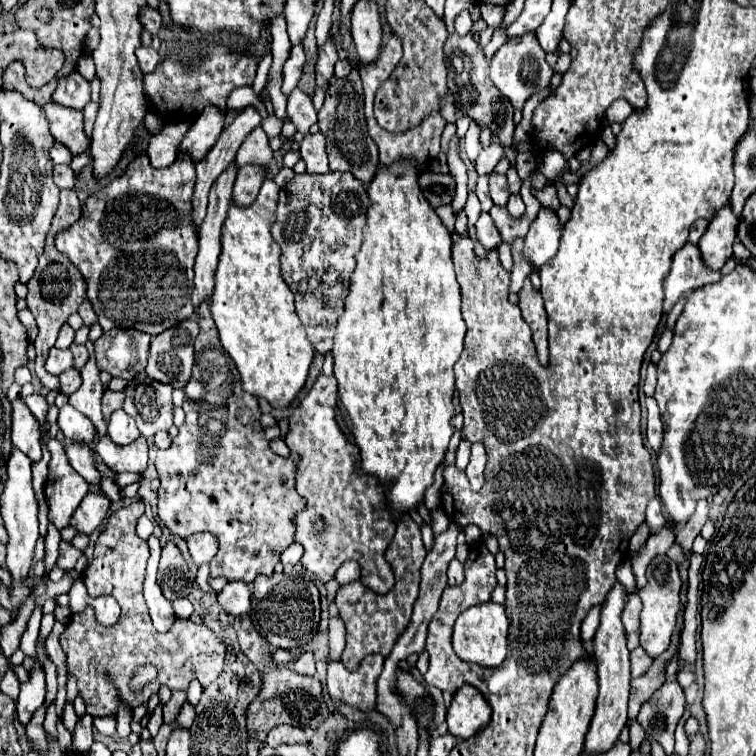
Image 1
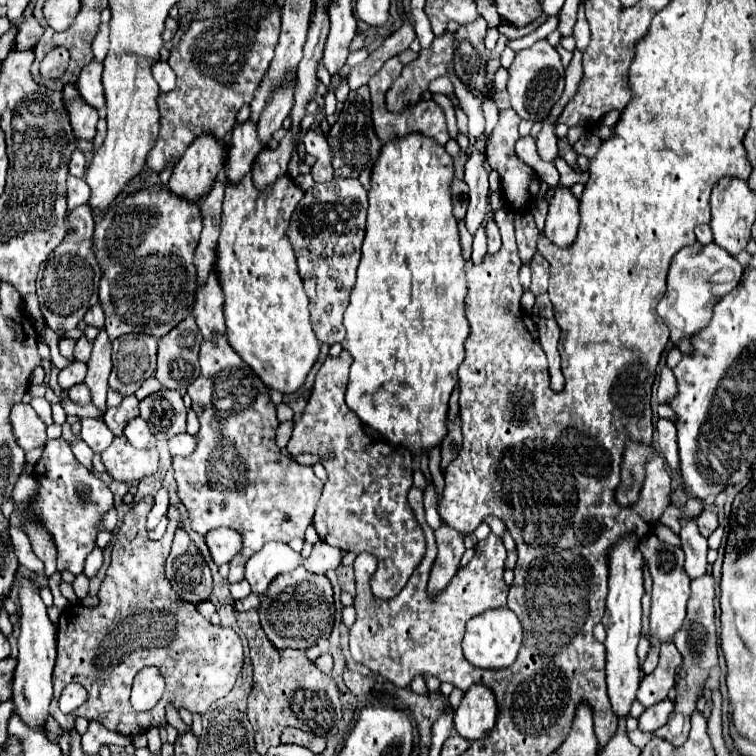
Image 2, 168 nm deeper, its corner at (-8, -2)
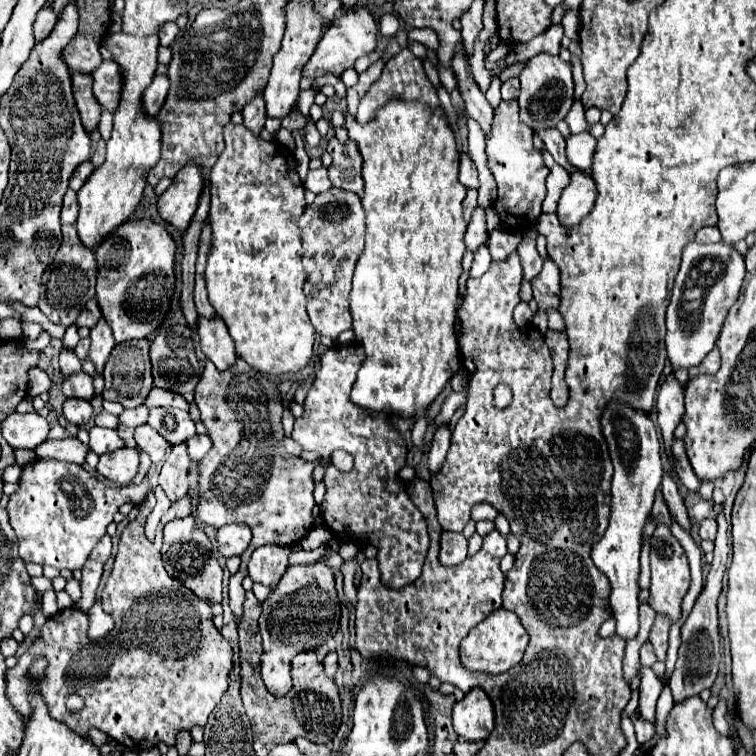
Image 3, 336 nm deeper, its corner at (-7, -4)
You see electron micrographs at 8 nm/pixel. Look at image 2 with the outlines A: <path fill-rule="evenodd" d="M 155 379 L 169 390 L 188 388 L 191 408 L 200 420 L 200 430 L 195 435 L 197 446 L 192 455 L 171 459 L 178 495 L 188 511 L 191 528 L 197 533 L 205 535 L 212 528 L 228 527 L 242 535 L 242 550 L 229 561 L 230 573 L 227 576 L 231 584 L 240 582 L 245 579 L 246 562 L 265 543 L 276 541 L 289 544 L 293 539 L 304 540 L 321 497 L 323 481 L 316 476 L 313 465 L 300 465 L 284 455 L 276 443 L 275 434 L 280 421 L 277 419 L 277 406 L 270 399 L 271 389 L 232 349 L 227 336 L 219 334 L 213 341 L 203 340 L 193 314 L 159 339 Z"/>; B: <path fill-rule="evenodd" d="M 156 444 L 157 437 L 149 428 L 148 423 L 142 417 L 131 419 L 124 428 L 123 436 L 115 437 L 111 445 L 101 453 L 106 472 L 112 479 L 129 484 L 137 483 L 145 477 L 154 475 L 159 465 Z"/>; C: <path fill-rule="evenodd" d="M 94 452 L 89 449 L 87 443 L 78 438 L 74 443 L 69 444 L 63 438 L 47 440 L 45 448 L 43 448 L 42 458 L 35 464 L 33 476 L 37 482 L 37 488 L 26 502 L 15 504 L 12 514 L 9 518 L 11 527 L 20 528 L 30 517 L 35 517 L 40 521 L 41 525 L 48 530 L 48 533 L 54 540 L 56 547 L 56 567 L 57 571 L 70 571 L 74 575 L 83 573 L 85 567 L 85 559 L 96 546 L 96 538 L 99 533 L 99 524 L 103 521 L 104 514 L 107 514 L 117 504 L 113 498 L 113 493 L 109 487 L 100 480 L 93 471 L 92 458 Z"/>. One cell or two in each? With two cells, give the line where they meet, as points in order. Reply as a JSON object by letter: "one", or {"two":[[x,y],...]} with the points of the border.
{"A":{"two":[[203,340],[198,350],[199,374],[187,387]]},"B":{"two":[[123,436],[136,448],[154,448]]},"C":{"two":[[70,444],[71,453],[86,468],[92,470]]}}

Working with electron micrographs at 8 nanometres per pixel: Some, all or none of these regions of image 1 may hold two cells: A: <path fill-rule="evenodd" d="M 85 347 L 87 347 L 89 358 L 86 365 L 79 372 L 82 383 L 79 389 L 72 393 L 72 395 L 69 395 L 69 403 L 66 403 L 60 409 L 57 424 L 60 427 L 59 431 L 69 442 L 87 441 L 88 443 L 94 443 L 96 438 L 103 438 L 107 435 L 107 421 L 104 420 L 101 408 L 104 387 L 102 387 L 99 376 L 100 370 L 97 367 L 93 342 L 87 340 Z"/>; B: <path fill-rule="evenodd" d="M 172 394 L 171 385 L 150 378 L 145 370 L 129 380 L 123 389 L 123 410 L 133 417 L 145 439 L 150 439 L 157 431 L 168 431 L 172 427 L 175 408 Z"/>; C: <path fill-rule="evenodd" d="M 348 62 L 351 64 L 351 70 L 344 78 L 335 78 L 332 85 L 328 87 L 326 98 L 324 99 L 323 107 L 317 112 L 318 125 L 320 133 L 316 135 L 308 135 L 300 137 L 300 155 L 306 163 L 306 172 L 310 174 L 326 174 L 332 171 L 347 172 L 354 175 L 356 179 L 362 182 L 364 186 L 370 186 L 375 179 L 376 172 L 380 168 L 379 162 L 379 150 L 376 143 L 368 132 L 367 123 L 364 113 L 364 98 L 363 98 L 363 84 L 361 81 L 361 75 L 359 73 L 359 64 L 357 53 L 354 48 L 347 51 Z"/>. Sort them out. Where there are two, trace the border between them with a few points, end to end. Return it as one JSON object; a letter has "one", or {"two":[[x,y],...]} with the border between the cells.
{"A":{"two":[[68,404],[76,408],[91,423],[96,437]]},"B":"one","C":{"two":[[321,132],[325,139],[330,170]]}}

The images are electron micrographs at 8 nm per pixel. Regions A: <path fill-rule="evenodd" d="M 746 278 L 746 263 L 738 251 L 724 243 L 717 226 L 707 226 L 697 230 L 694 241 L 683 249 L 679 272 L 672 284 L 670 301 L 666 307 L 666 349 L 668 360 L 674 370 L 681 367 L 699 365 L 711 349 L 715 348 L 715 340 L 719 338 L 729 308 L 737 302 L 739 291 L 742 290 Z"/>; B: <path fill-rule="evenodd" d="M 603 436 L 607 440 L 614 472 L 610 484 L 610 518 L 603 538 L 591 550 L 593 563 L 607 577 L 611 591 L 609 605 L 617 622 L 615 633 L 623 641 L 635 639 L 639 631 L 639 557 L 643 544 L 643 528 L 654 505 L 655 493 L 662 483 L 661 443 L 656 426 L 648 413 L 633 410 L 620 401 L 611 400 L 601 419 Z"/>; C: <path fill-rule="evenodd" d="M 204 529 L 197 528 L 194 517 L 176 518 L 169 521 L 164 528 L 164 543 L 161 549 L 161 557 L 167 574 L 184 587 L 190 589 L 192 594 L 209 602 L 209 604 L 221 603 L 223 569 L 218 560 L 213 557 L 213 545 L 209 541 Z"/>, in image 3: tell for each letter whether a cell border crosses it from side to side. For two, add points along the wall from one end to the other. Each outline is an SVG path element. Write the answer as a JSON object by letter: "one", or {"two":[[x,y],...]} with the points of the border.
{"A":{"two":[[694,241],[701,243],[721,241]]},"B":"one","C":"one"}

